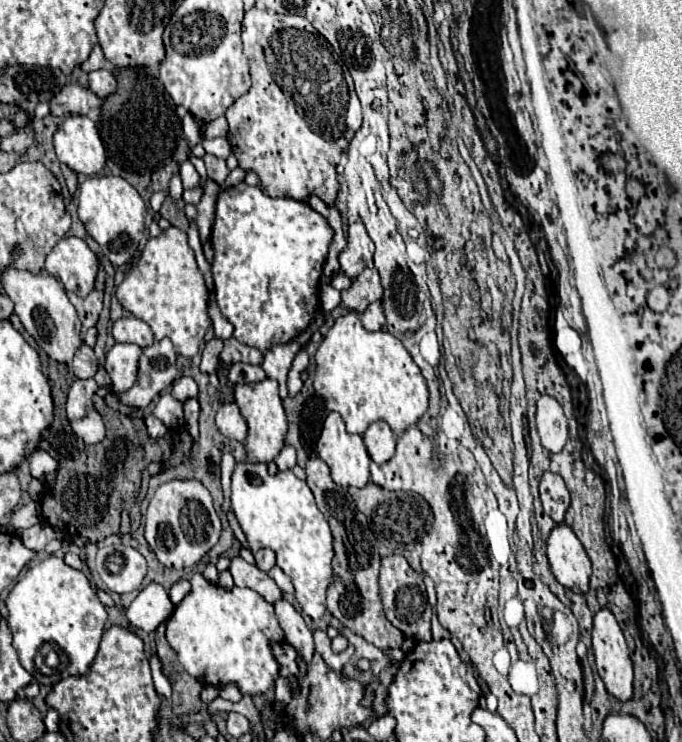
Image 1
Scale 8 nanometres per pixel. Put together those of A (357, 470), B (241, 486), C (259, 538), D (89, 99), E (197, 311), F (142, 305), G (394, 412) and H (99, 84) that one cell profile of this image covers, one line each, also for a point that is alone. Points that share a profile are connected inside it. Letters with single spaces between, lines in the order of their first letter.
A
B C
D
E F
G
H

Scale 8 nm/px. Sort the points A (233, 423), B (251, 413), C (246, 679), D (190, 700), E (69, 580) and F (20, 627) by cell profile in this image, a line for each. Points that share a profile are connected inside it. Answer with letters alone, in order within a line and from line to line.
A
B
C
D
E F

